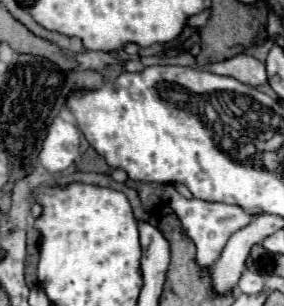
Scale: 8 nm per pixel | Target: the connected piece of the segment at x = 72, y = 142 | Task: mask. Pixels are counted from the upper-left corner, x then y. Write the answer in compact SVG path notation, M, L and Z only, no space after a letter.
M53 122L39 154L41 166L51 172L67 170L79 156L79 130L71 122Z

